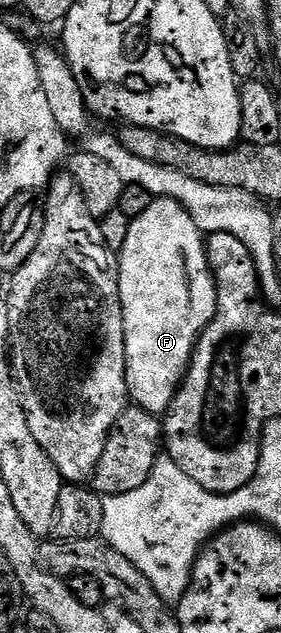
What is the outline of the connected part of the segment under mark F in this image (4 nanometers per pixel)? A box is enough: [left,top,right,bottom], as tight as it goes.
[115,198,217,417]

